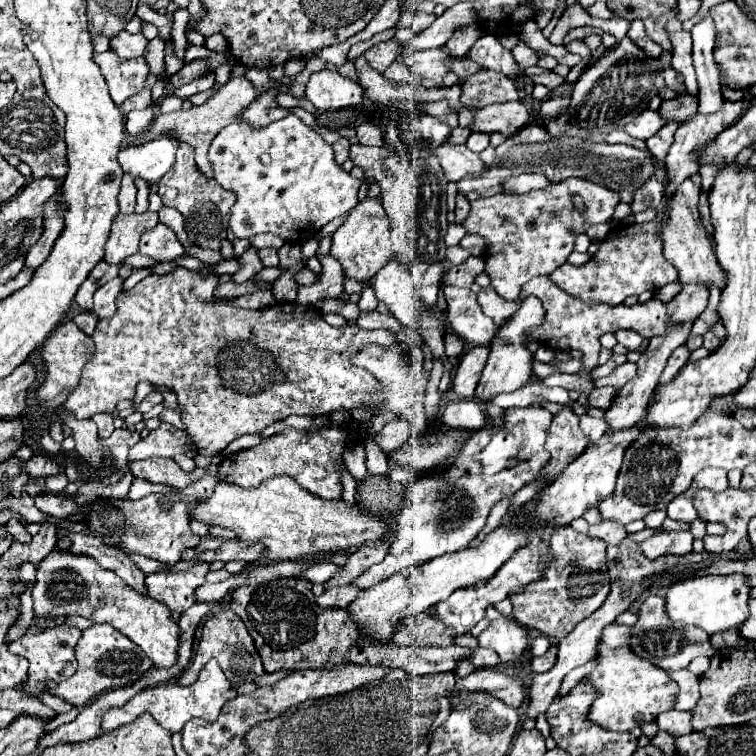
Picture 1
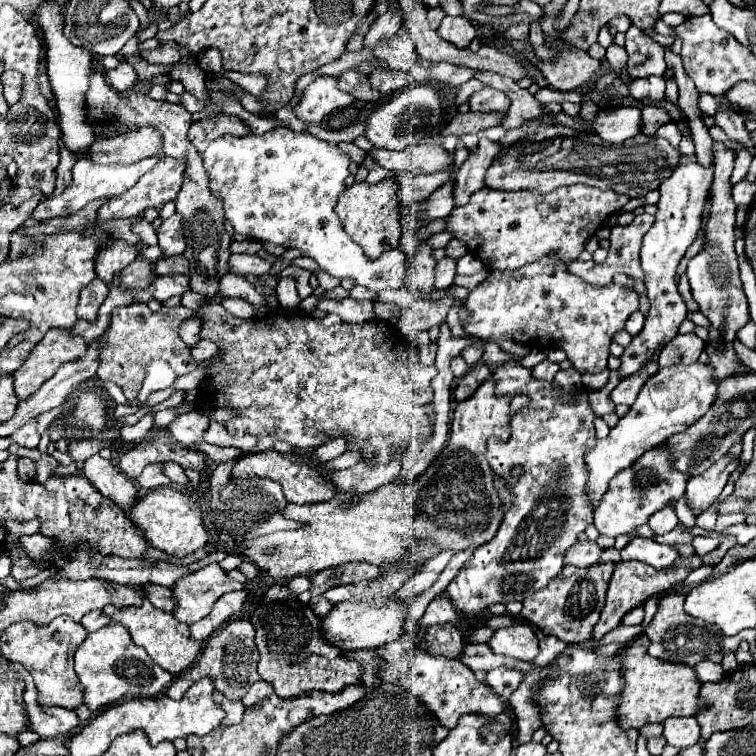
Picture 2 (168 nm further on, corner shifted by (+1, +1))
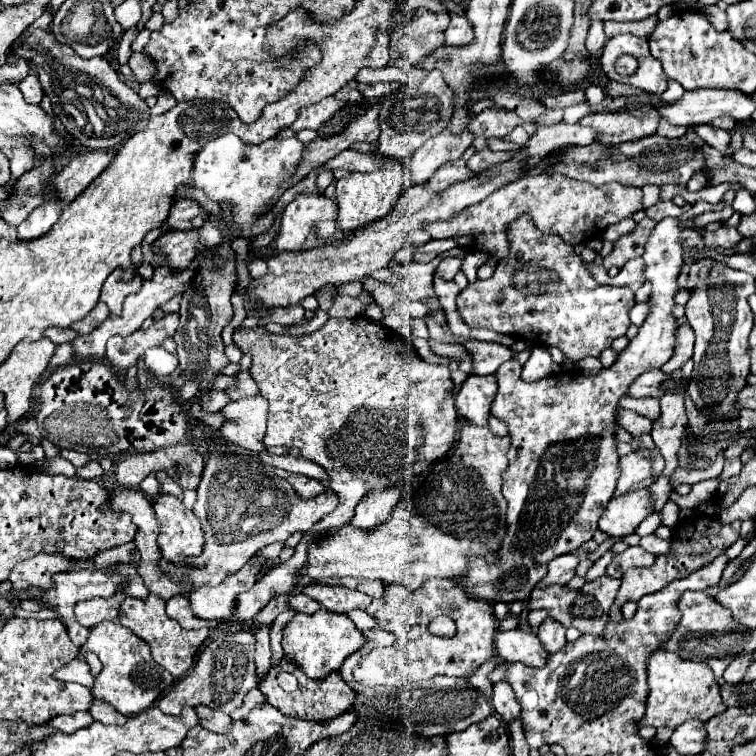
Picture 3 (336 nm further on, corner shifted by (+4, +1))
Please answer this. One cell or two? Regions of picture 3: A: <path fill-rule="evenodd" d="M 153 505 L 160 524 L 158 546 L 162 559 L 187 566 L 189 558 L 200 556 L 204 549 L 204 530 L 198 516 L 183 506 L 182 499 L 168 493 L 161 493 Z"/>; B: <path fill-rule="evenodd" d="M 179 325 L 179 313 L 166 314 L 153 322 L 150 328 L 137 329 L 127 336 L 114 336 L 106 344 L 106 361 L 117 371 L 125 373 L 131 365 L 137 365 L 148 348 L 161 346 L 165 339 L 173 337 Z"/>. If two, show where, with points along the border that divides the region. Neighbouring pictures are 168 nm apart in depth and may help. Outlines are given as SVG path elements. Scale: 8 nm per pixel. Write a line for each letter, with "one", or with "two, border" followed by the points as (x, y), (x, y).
A: one
B: one

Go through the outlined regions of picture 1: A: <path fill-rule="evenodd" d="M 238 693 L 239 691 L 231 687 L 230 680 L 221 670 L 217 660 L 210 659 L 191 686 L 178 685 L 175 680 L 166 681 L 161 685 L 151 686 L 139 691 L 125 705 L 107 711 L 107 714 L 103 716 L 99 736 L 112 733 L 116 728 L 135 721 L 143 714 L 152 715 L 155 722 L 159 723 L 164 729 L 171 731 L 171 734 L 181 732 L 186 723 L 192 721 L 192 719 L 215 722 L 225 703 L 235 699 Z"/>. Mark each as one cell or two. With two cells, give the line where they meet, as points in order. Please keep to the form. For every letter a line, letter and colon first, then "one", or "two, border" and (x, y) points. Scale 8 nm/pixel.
A: one

